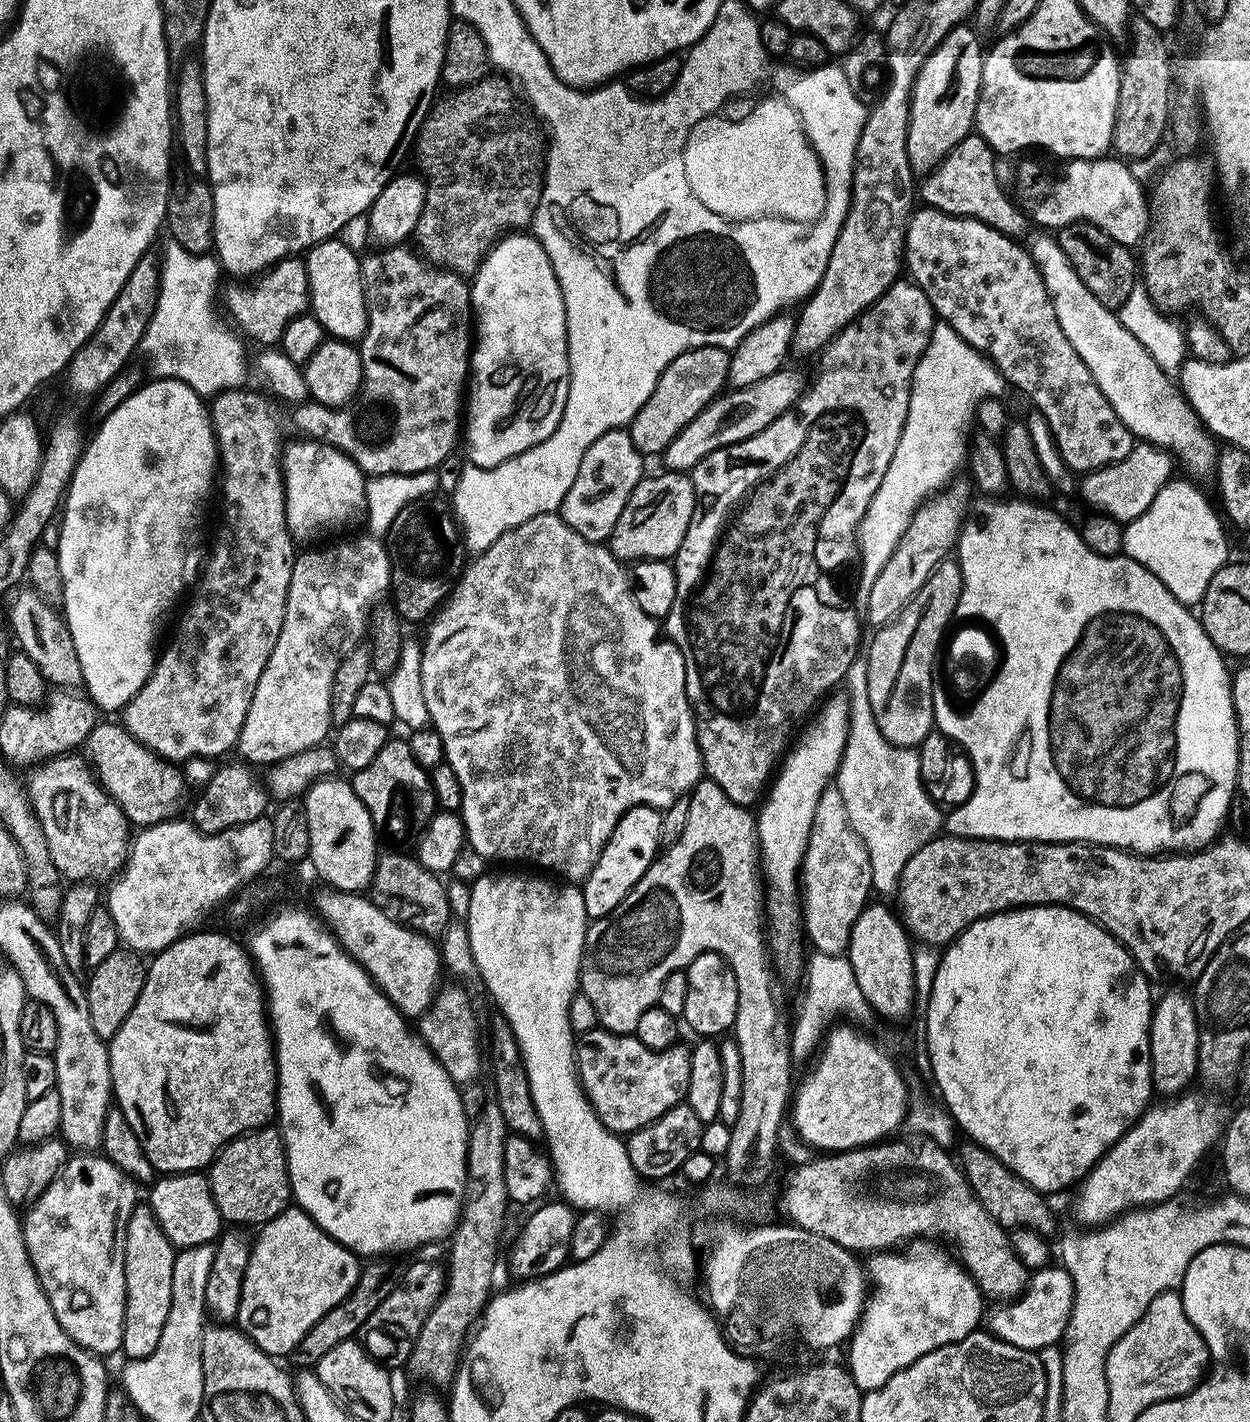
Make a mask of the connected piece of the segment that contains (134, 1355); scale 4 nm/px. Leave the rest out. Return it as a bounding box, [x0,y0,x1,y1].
[122,1203,177,1360]

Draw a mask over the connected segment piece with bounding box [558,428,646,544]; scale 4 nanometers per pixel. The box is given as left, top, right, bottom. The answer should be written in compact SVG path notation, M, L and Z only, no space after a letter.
M615 428L602 434L602 438L586 450L582 466L578 466L578 478L574 478L574 486L566 490L566 498L560 503L559 516L570 530L582 534L582 538L590 542L611 541L614 526L618 526L618 518L622 518L630 494L634 494L634 486L638 486L645 475L644 464L645 457L640 455L627 430Z

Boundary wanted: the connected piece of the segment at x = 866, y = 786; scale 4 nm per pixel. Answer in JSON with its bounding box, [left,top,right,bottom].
[834,675,942,893]

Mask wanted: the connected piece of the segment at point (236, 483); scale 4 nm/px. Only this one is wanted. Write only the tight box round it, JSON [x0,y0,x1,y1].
[122,386,298,762]

